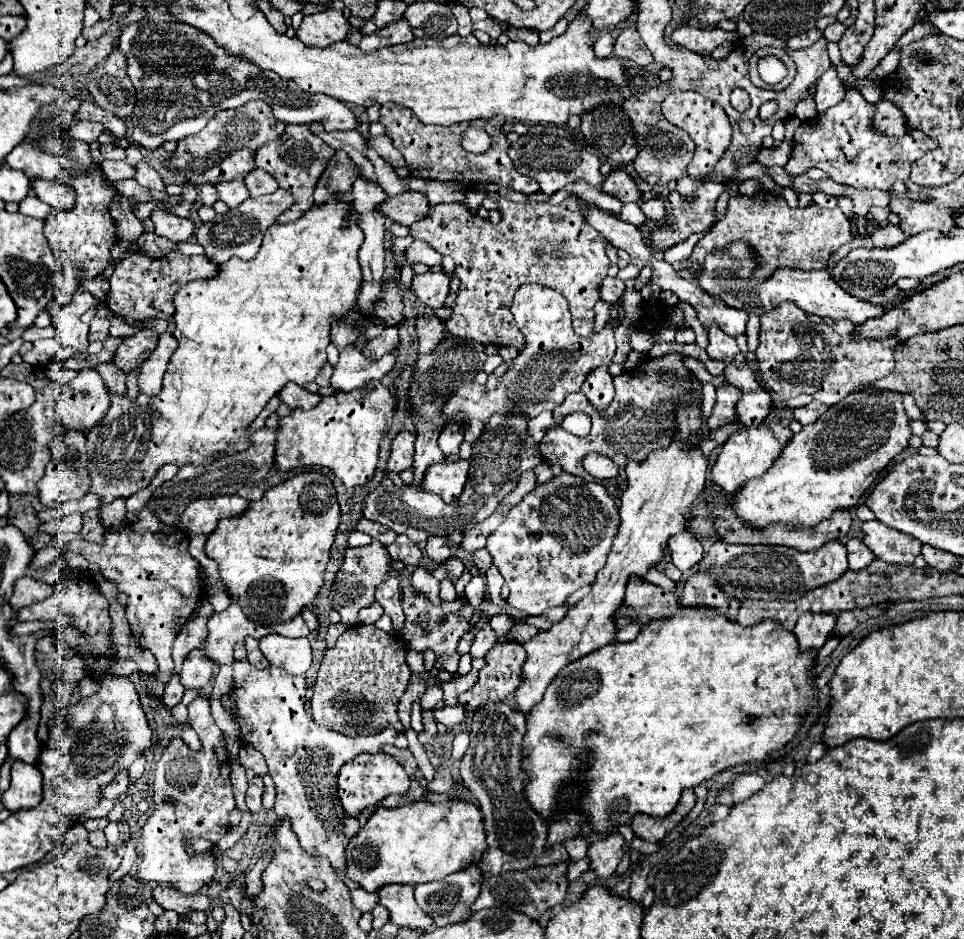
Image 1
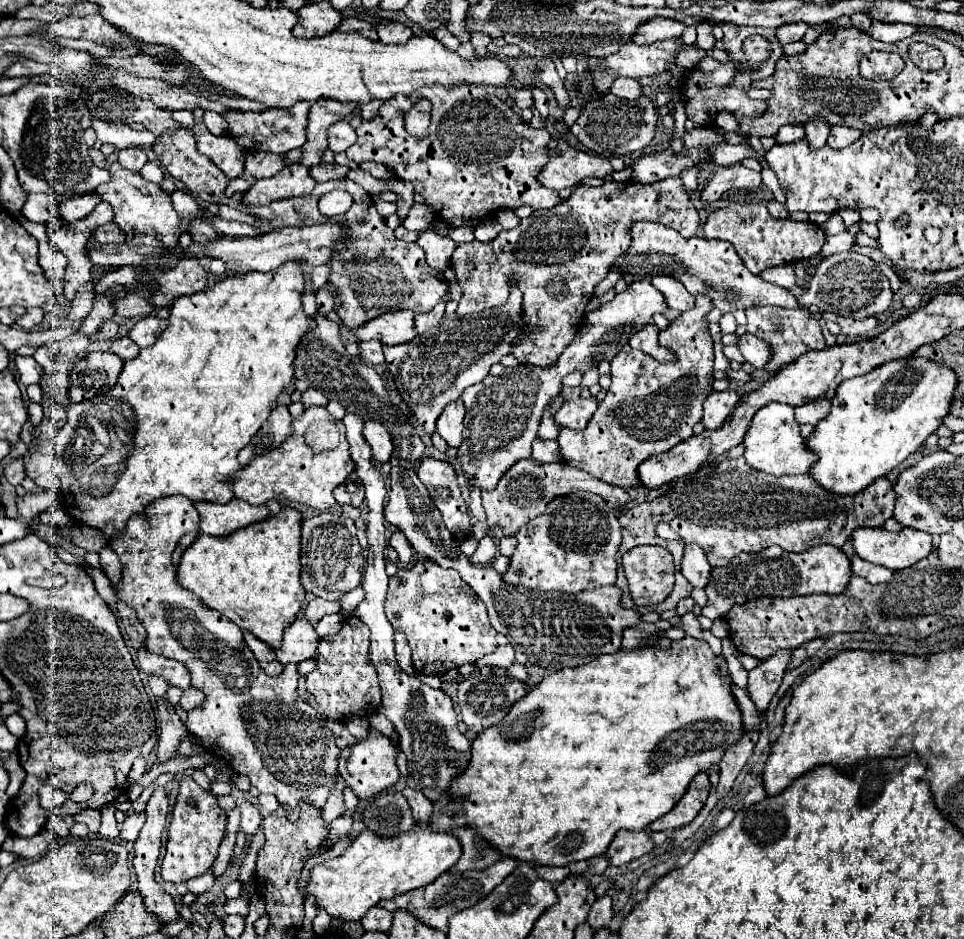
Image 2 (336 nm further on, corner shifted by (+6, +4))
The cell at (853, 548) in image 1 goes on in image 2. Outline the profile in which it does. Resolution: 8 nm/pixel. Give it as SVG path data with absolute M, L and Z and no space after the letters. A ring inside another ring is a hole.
M856 554L852 556L852 572L864 580L868 580L870 584L880 584L880 582L890 582L892 574L890 570L882 568L882 566L876 566L876 564L870 564L862 558L858 558Z

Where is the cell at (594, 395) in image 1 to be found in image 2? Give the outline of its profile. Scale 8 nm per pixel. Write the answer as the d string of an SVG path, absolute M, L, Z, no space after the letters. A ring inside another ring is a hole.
M594 396L590 398L576 398L568 400L554 416L554 422L560 428L570 428L570 430L582 430L590 422L590 416L596 412L596 400Z

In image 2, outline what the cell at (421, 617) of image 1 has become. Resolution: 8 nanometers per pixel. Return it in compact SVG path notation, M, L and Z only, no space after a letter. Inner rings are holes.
M420 560L412 568L390 577L384 608L394 630L404 632L412 648L412 664L420 674L442 676L450 668L492 654L498 646L496 630L488 620L482 600L474 596L474 590L458 572L440 568L432 560ZM446 662L456 666L446 666Z

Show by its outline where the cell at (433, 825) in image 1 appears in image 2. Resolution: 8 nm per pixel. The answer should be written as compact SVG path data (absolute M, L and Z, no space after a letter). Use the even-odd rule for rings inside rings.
M412 828L406 834L384 840L372 830L362 830L340 856L312 868L304 898L314 896L316 908L324 908L330 918L362 920L362 916L380 900L390 900L426 886L440 874L448 872L458 862L460 852L458 838L448 832Z

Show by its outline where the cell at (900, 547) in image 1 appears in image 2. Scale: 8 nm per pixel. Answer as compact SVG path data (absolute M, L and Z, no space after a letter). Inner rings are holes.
M858 528L852 534L854 552L888 570L904 570L930 554L932 536L914 528L888 532L884 528Z

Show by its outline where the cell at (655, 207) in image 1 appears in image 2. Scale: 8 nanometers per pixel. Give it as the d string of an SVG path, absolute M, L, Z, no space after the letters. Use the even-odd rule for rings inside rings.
M670 178L670 180L658 180L654 184L638 184L638 182L606 182L600 188L590 186L578 186L576 192L566 198L560 206L554 206L552 210L536 210L528 218L520 222L514 230L502 230L492 242L468 242L458 244L452 254L452 268L456 272L458 284L464 290L462 300L458 302L458 316L482 312L486 308L494 308L506 302L508 298L508 278L512 276L518 284L518 288L524 294L524 340L516 342L512 348L512 354L520 362L528 362L534 366L550 366L554 360L562 354L562 350L570 344L574 334L578 332L580 320L584 318L586 304L592 298L594 286L606 278L610 272L610 266L616 262L616 258L630 246L630 226L638 220L650 220L658 222L666 228L672 228L680 232L684 238L692 238L698 232L700 226L700 214L694 208L692 200L688 198L682 180Z

